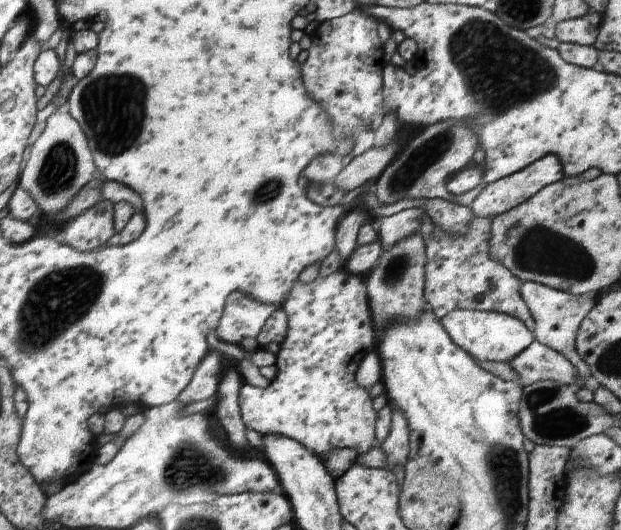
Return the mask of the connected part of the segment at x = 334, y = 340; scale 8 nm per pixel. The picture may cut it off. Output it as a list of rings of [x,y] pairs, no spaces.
[[[336,271],[328,277],[318,276],[314,281],[310,283],[302,283],[300,279],[296,279],[296,283],[292,285],[292,291],[288,295],[288,299],[284,301],[282,309],[286,312],[288,318],[288,333],[284,337],[284,341],[278,344],[278,354],[276,355],[275,365],[277,367],[277,375],[270,382],[270,385],[266,389],[258,389],[252,387],[250,383],[245,383],[238,394],[238,407],[240,407],[242,421],[244,421],[247,428],[253,428],[254,431],[258,431],[260,435],[266,435],[266,433],[276,433],[276,435],[284,435],[294,439],[301,443],[306,449],[316,454],[319,458],[324,454],[329,453],[339,448],[352,447],[358,451],[358,455],[370,451],[377,443],[374,441],[376,432],[376,411],[372,407],[372,397],[370,397],[369,389],[364,389],[356,383],[356,373],[358,371],[360,363],[367,353],[374,351],[375,345],[373,342],[374,326],[372,323],[372,316],[370,315],[369,299],[367,295],[367,287],[362,283],[362,279],[356,275],[349,274],[344,271]]]

